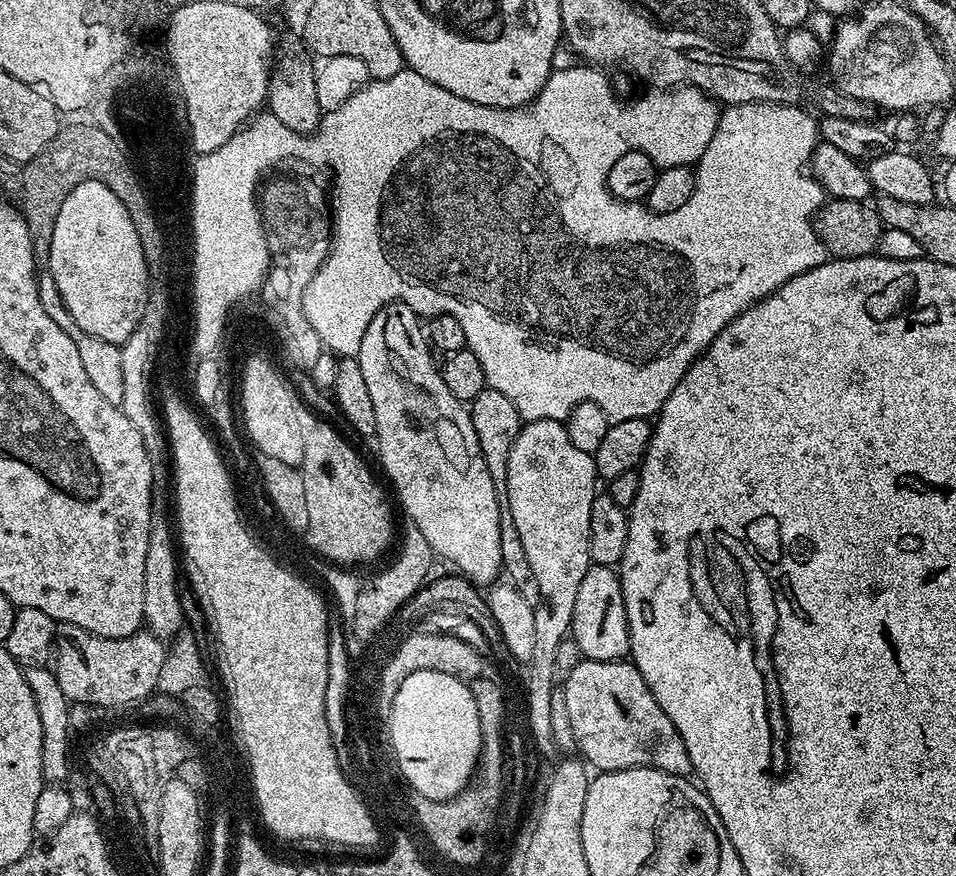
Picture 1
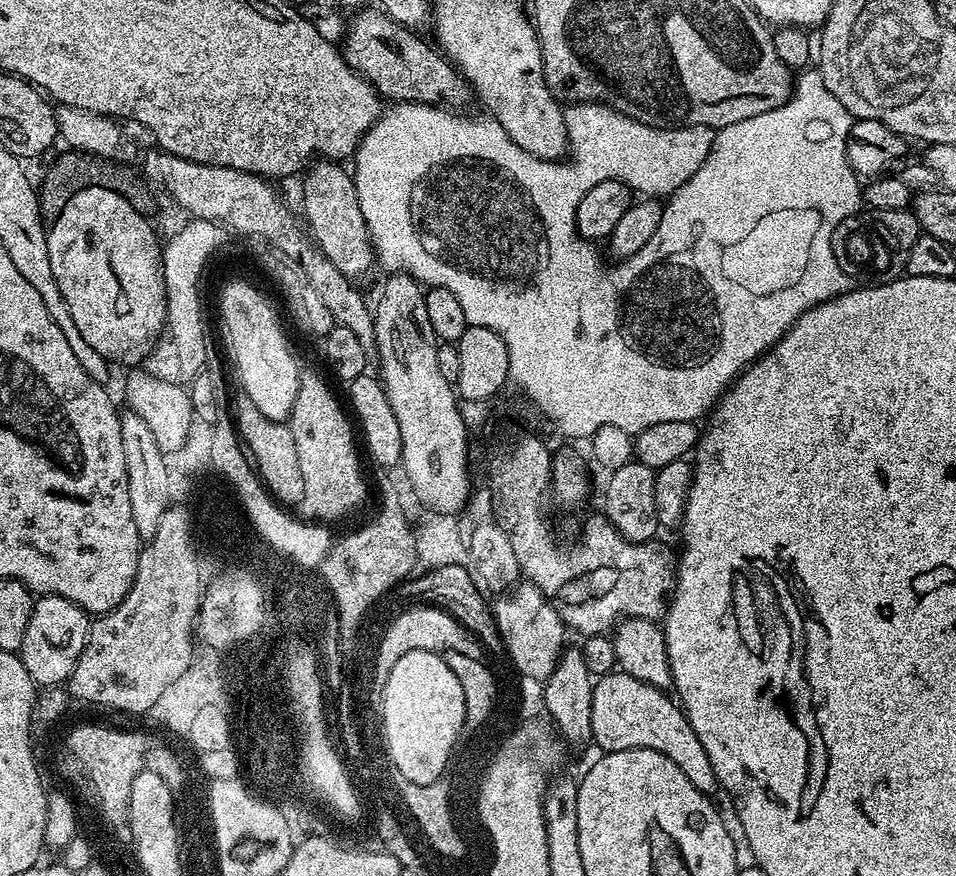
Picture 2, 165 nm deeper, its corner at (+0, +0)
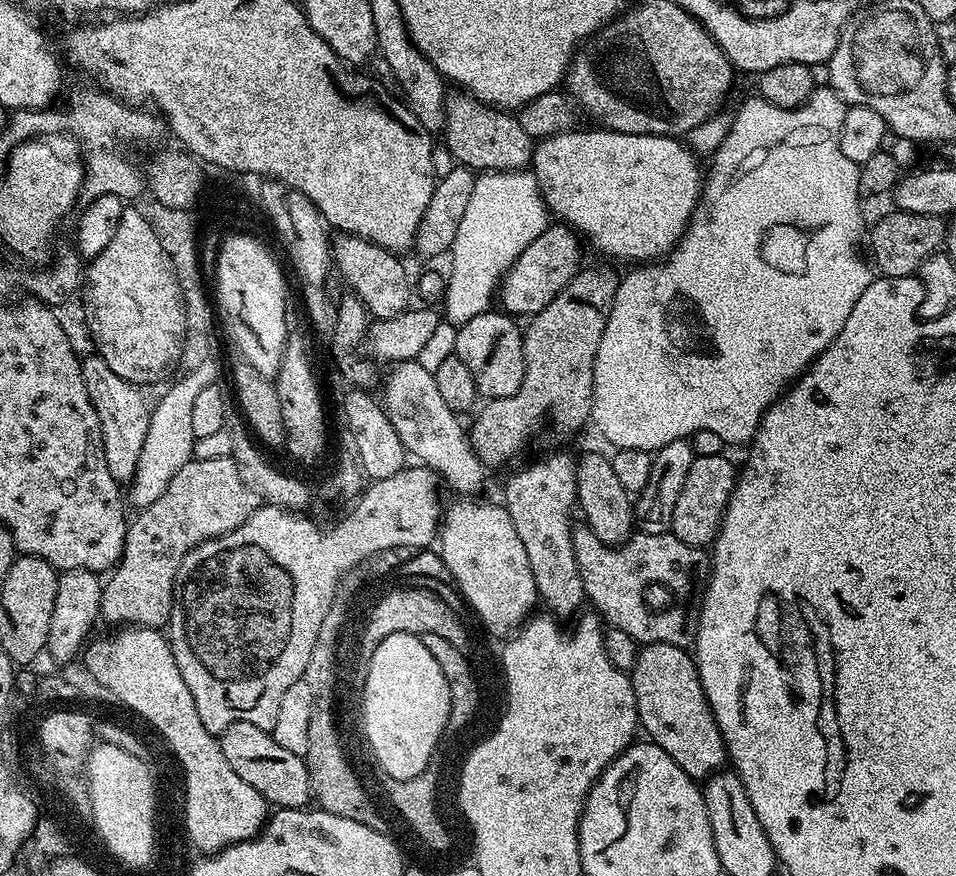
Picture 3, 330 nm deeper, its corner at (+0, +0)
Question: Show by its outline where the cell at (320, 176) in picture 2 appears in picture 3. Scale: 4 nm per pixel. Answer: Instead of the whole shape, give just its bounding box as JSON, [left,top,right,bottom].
[332,234,414,320]

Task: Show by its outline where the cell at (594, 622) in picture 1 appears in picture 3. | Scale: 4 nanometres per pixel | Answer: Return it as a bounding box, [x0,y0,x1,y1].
[630,644,726,782]

